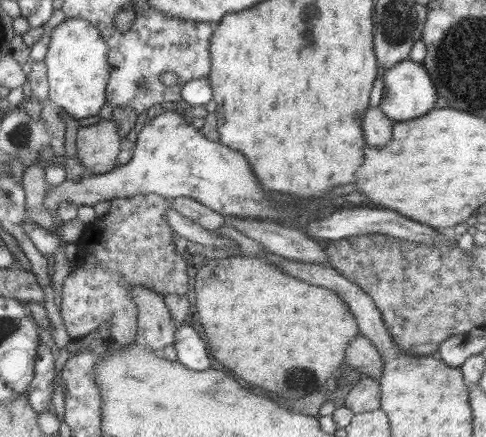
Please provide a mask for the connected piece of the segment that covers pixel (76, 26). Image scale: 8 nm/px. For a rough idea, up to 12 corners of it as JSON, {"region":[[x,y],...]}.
{"region":[[92,24],[50,30],[50,102],[76,121],[97,115],[110,75]]}

